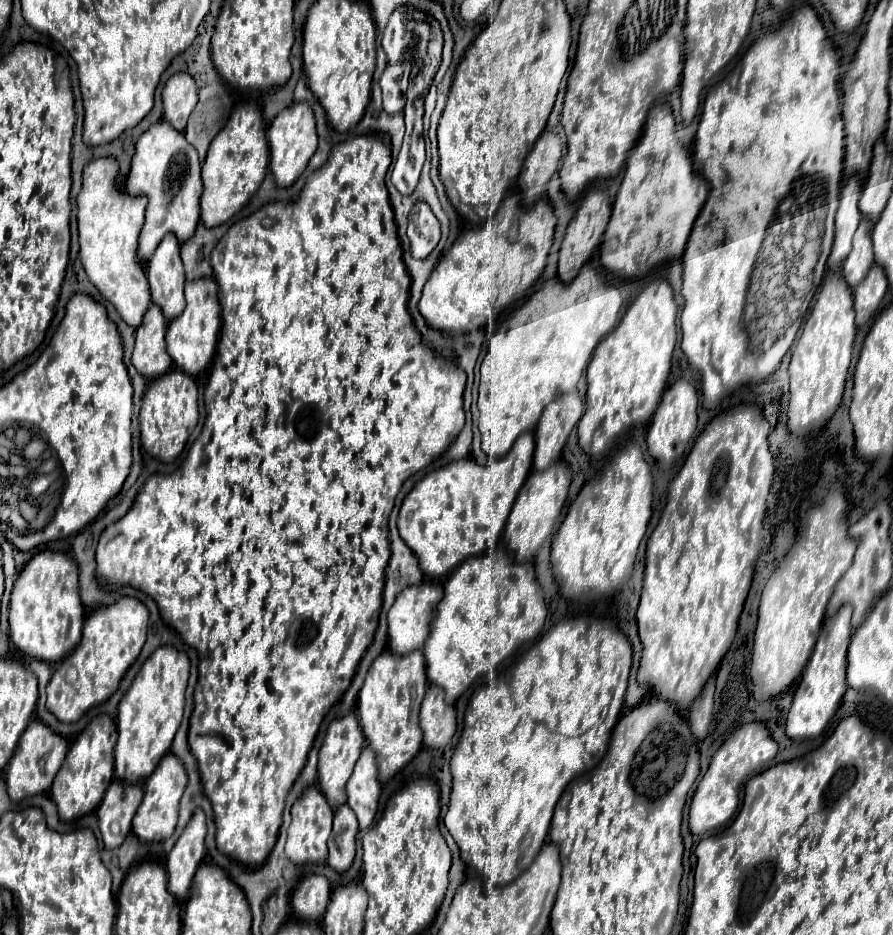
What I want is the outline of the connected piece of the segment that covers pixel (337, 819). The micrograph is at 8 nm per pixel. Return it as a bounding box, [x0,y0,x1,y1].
[326,803,358,873]

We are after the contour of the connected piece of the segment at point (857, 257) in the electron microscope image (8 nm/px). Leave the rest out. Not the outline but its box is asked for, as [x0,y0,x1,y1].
[842,217,874,287]

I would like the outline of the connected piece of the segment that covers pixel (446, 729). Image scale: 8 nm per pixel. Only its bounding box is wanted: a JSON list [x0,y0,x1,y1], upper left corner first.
[420,685,456,749]

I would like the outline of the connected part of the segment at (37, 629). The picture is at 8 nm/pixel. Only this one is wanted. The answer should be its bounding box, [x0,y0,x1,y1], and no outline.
[8,551,84,663]

